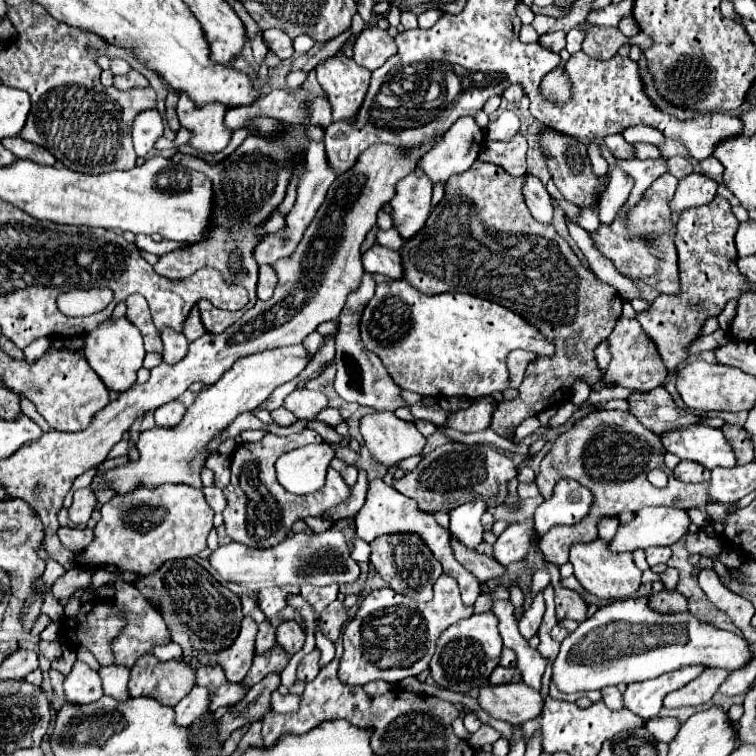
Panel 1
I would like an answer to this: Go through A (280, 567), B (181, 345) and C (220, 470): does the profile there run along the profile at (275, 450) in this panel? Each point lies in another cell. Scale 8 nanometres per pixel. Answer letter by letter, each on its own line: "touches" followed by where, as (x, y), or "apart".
A: touches (259, 548)
B: apart
C: touches (230, 472)

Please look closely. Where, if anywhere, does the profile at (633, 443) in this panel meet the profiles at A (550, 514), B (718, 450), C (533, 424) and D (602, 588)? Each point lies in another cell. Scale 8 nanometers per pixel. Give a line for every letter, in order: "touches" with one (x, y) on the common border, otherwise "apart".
A: touches (584, 515)
B: touches (662, 445)
C: apart
D: touches (579, 542)

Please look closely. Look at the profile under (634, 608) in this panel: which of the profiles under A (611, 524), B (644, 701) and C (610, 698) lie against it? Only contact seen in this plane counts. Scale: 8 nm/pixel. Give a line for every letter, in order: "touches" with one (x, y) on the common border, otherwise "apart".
A: apart
B: touches (666, 672)
C: touches (607, 686)

